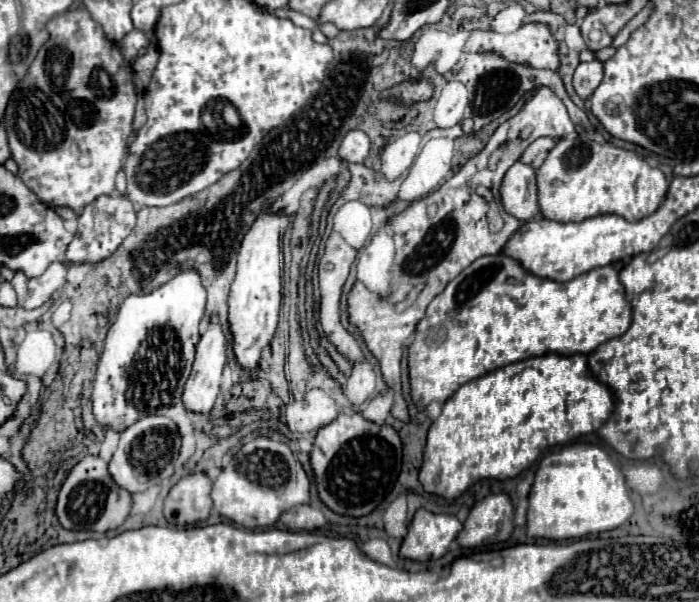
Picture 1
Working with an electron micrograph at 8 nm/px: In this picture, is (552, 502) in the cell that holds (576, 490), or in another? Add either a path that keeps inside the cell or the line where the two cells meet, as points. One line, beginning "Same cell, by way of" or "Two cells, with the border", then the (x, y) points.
Same cell, by way of (550, 498)

